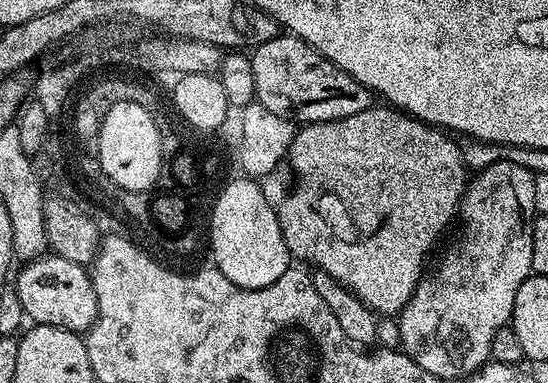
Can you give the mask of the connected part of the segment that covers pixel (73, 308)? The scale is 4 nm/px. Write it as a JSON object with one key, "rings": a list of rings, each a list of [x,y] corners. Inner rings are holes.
{"rings":[[[52,253],[27,261],[23,266],[26,267],[18,274],[16,289],[26,318],[39,326],[59,326],[73,334],[85,335],[98,319],[96,288],[91,271]]]}

